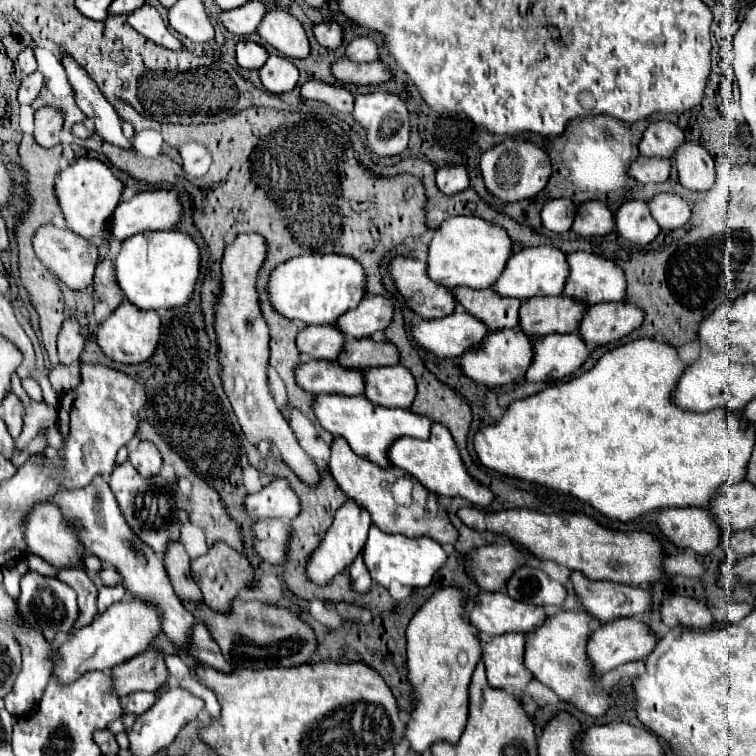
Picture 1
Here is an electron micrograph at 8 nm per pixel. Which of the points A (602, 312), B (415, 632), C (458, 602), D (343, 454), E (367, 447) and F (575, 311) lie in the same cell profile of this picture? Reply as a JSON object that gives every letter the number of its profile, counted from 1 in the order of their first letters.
{"A":1,"B":2,"C":2,"D":3,"E":4,"F":5}

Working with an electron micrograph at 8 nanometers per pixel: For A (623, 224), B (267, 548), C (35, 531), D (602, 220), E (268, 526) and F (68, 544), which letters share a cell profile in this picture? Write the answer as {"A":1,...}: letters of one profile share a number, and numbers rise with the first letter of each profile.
{"A":1,"B":2,"C":3,"D":4,"E":2,"F":3}

